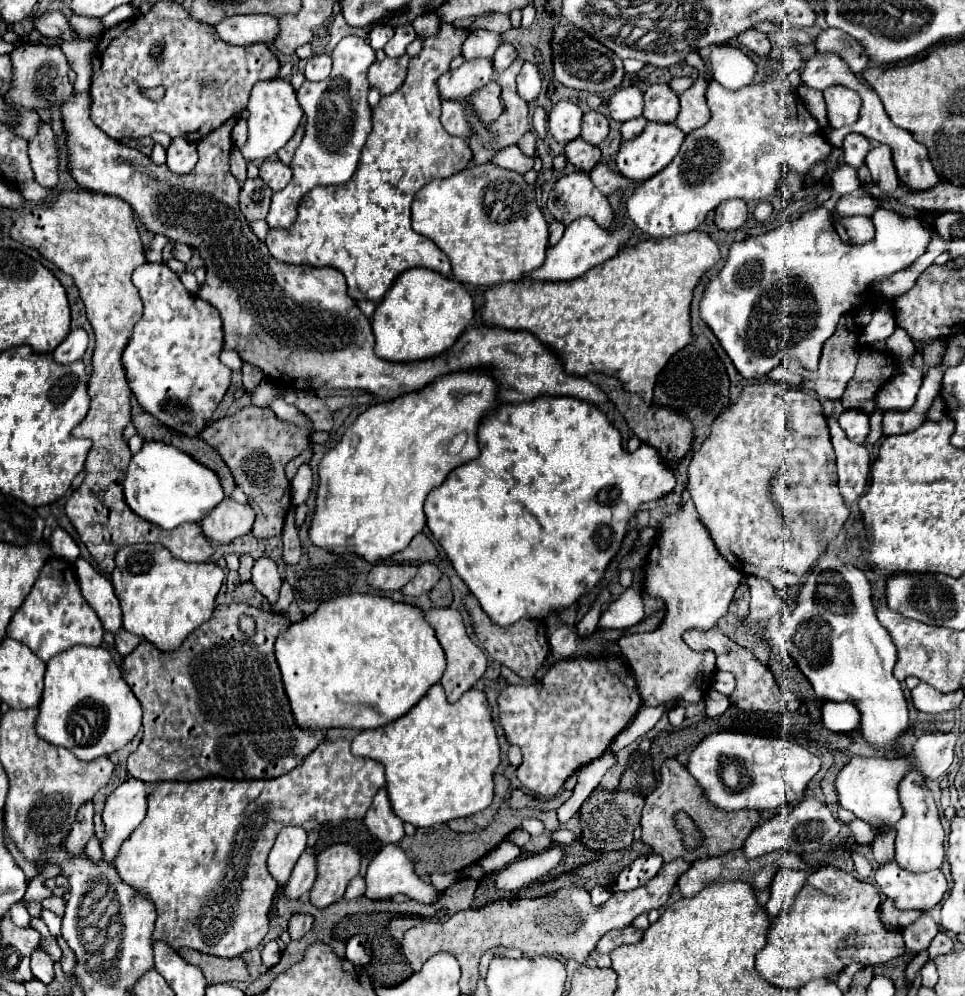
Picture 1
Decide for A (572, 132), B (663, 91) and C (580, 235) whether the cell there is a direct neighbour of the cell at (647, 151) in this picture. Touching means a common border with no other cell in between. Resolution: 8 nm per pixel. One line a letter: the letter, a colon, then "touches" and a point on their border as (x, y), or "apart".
A: apart
B: touches (661, 122)
C: apart

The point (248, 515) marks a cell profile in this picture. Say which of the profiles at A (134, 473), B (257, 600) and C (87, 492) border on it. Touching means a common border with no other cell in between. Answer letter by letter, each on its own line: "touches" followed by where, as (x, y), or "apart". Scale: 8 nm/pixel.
A: touches (213, 507)
B: apart
C: touches (204, 534)

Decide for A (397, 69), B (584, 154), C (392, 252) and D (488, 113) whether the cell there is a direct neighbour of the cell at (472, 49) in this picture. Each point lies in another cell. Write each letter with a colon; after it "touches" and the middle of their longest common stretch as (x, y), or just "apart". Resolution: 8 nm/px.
A: apart
B: apart
C: touches (462, 44)
D: apart

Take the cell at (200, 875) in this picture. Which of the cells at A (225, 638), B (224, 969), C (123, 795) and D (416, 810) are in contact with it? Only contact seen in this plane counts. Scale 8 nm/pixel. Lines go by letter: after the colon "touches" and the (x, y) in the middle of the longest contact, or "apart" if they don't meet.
A: touches (241, 780)
B: touches (208, 953)
C: touches (138, 824)
D: touches (370, 759)

